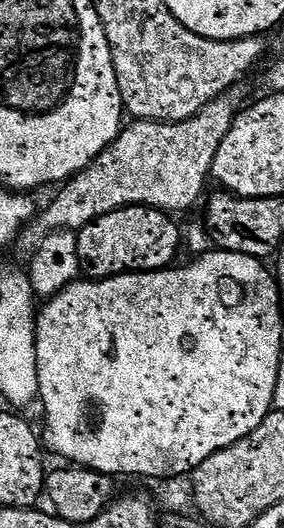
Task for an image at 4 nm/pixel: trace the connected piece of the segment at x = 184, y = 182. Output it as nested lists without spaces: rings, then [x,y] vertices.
[[[222,93],[187,121],[131,120],[93,165],[80,170],[57,190],[59,193],[51,199],[50,206],[25,227],[21,243],[36,247],[49,233],[59,229],[77,231],[100,219],[100,215],[129,205],[148,205],[169,215],[188,212],[198,200],[203,200],[202,192],[206,181],[211,180],[216,151],[220,151],[224,135],[228,135],[240,112],[236,94]]]

